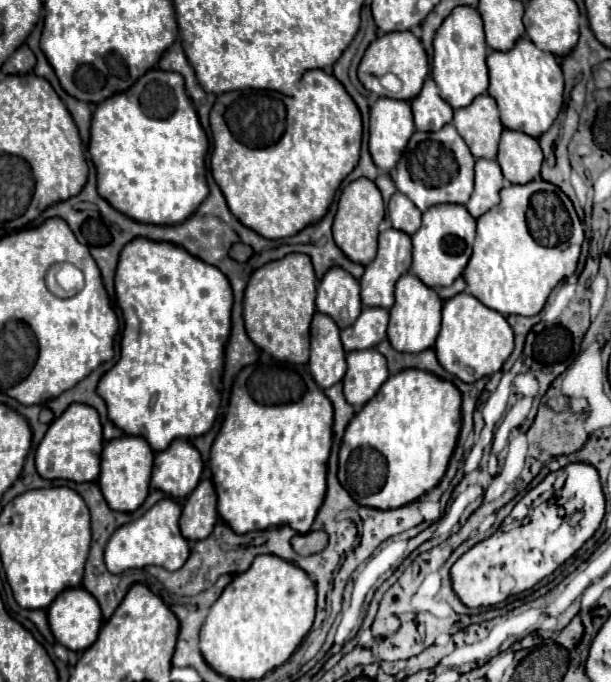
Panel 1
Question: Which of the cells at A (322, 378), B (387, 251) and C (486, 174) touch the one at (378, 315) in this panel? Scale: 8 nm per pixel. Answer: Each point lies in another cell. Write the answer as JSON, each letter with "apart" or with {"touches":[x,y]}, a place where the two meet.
{"A":{"touches":[341,343]},"B":{"touches":[376,306]},"C":"apart"}

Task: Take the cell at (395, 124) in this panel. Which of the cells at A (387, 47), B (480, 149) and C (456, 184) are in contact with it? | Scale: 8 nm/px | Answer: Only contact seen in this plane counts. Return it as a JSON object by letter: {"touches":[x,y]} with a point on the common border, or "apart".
{"A":{"touches":[398,98]},"B":"apart","C":{"touches":[403,152]}}

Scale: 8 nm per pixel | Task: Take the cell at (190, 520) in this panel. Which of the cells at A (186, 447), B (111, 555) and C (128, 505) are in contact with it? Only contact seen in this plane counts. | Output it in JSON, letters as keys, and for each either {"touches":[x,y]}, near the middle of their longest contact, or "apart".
{"A":{"touches":[195,488]},"B":{"touches":[179,527]},"C":"apart"}

